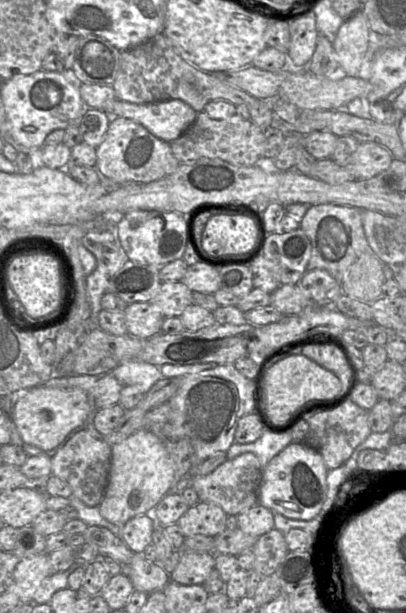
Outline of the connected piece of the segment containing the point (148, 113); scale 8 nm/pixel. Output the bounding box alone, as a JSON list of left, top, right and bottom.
[104,99,198,143]

